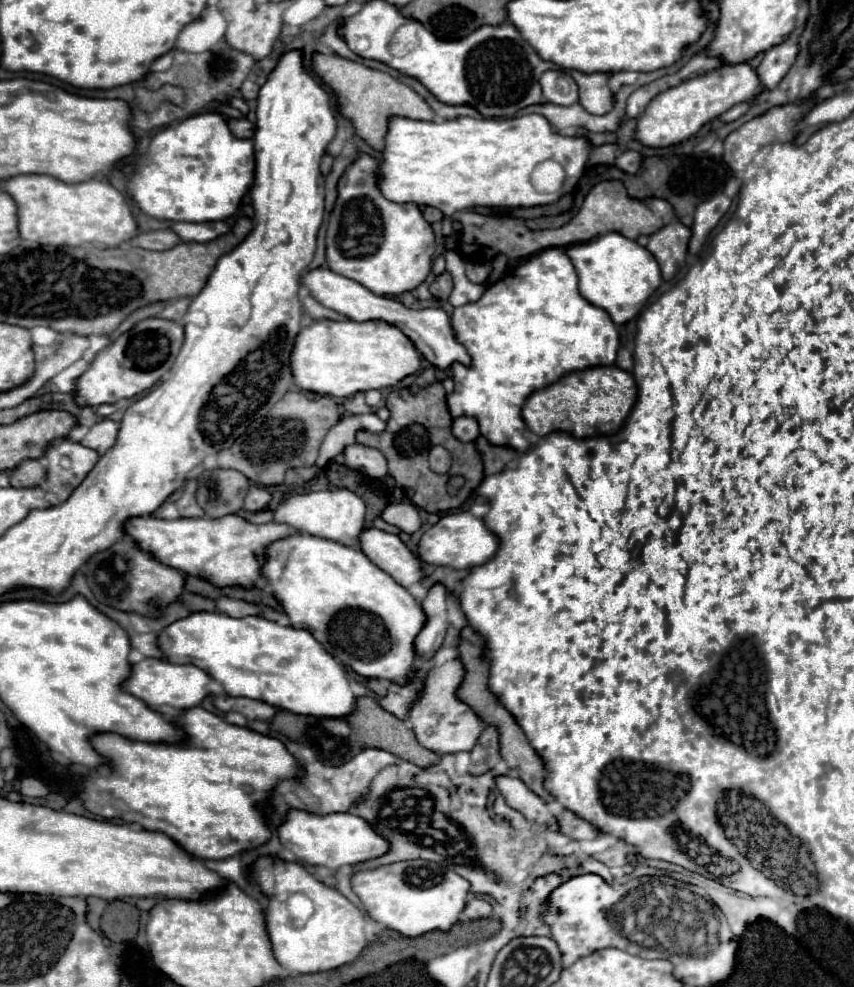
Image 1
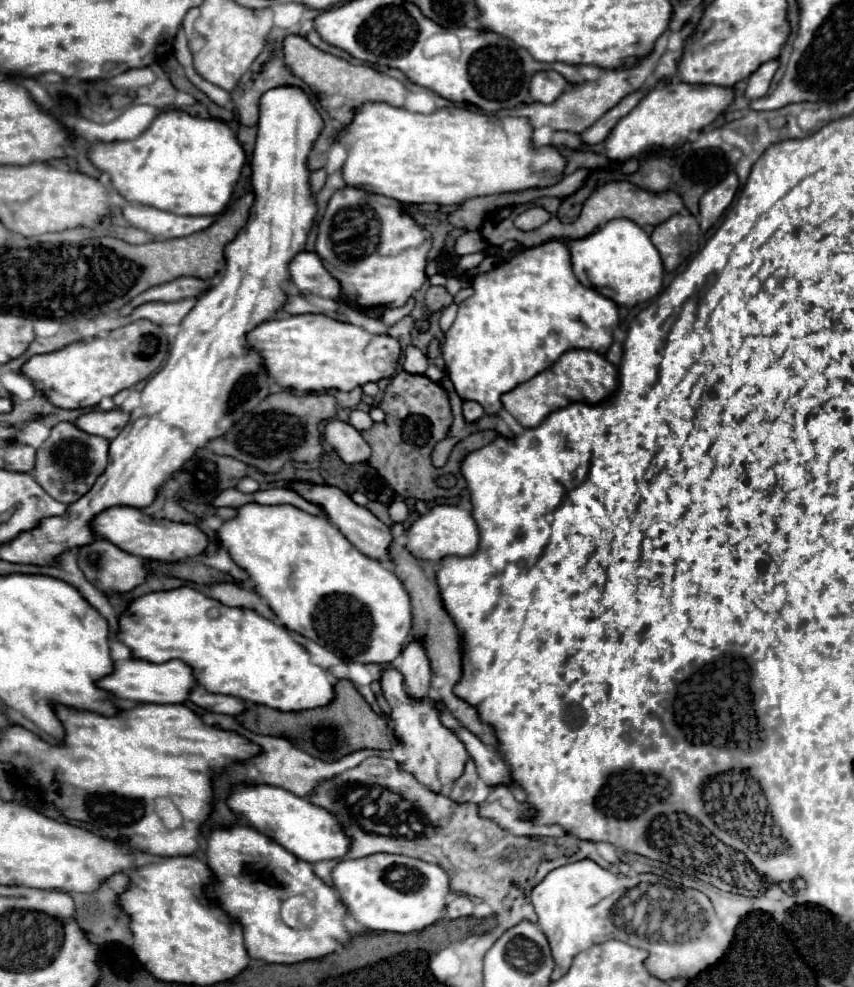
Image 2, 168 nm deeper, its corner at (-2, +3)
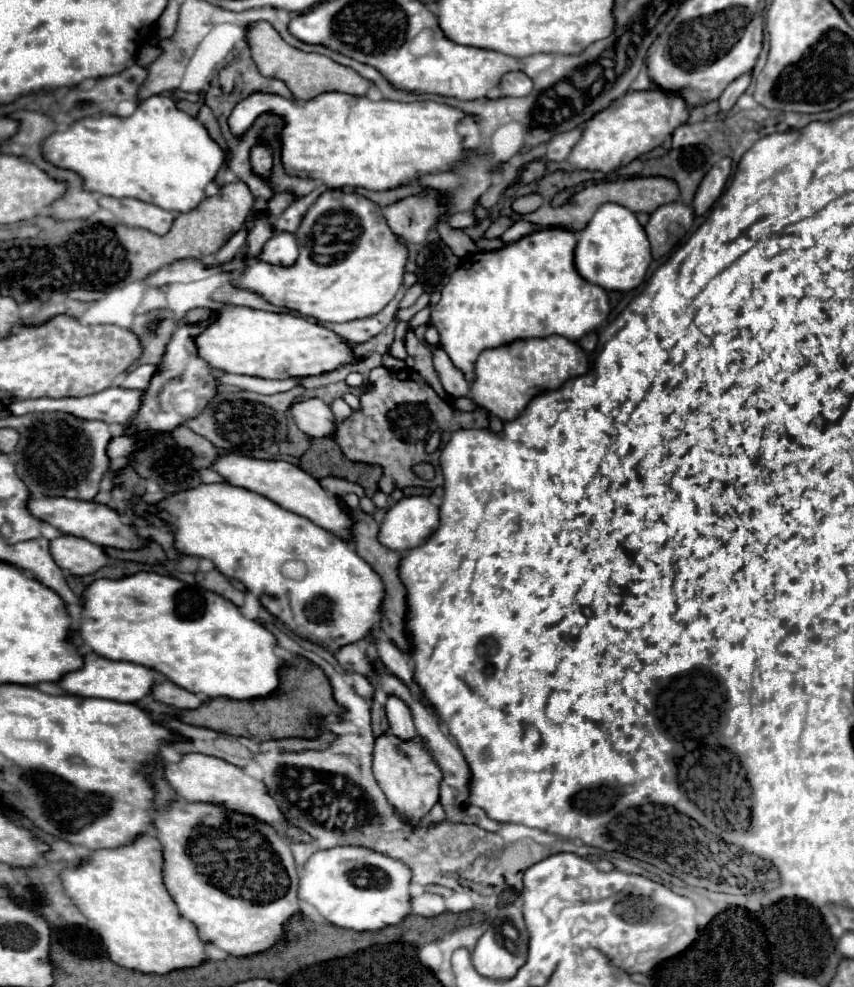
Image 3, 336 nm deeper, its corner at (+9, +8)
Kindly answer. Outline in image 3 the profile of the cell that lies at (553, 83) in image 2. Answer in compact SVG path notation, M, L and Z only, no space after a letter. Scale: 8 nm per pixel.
M512 71L510 75L506 75L506 79L502 79L500 89L506 97L526 97L532 91L532 87L534 83L524 71Z

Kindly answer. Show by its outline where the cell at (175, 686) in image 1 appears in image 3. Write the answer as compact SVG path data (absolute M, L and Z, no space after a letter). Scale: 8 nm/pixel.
M90 651L84 655L84 667L64 675L60 679L60 687L80 697L102 697L102 699L112 699L120 703L136 703L152 693L152 687L158 683L158 679L160 679L160 673L154 669L148 669L136 663L126 663L126 661L110 661Z

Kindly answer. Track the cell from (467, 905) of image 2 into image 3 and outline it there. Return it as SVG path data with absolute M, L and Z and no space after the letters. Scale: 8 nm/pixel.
M424 893L420 897L412 899L412 913L422 915L422 917L436 917L446 911L444 897L434 895L434 893Z

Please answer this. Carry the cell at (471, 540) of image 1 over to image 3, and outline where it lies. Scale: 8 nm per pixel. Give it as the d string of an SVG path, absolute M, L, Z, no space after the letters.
M404 497L386 511L380 525L380 543L398 553L422 545L440 525L440 509L426 497Z

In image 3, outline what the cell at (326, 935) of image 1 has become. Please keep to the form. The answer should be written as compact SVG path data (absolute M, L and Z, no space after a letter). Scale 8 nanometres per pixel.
M178 799L166 811L156 811L154 827L164 845L166 889L174 895L180 915L190 919L204 941L214 943L230 955L246 957L264 953L284 937L284 923L300 913L298 899L298 867L294 865L292 849L272 825L250 815L238 815L222 805L190 803Z

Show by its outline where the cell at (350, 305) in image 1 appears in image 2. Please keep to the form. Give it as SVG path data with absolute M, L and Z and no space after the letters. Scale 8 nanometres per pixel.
M301 250L289 262L289 280L303 292L331 300L339 300L339 282L323 268L315 252Z

